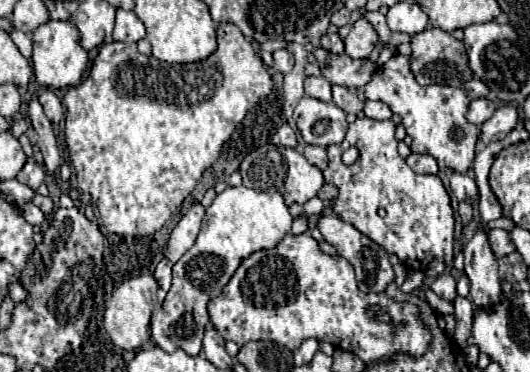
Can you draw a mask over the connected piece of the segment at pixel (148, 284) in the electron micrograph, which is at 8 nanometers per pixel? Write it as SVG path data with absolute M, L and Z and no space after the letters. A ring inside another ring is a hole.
M147 271L130 277L114 290L114 295L104 311L104 329L116 347L120 347L124 351L136 351L148 341L150 315L152 315L156 291L158 291L158 283L154 276Z

